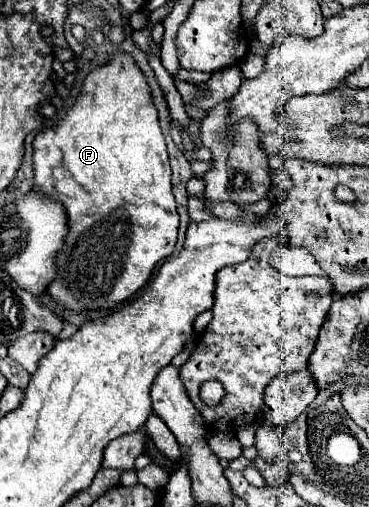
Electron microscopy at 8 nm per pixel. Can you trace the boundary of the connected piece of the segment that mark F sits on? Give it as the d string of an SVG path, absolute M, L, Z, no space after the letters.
M115 56L107 66L93 70L83 84L83 90L79 94L79 98L75 100L75 106L65 114L65 118L57 120L55 126L39 132L33 140L33 168L35 168L35 192L59 202L65 212L67 212L67 238L61 246L61 250L57 252L55 258L55 266L57 266L57 276L51 280L51 284L47 286L47 294L51 296L51 300L67 310L73 310L77 314L81 312L89 312L89 310L113 310L117 304L129 300L139 288L143 288L143 284L151 278L153 268L167 256L173 254L173 248L177 244L177 228L179 228L179 214L177 214L177 204L173 200L171 194L171 168L169 168L169 158L167 158L167 150L165 150L165 138L161 134L159 128L159 118L157 118L157 110L151 104L151 96L149 96L149 88L147 88L147 80L141 74L141 70L133 64L131 56Z

